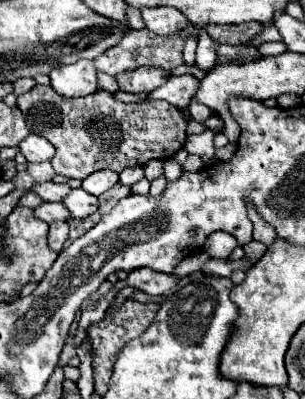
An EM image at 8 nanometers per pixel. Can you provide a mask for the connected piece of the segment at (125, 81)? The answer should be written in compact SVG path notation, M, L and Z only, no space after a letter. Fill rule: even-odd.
M136 68L136 70L126 70L122 74L116 76L120 88L124 92L152 92L156 88L160 88L162 84L166 84L166 80L170 78L170 74L164 68Z

